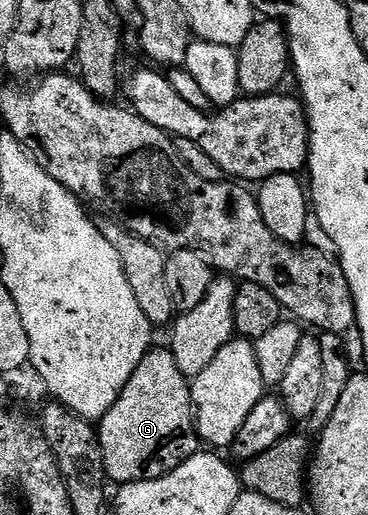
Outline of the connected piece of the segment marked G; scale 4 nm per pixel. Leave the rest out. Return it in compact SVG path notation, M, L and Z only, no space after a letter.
M153 347L138 362L138 370L130 374L118 402L98 422L98 435L104 475L116 486L162 478L201 451L190 380L178 370L171 350Z

